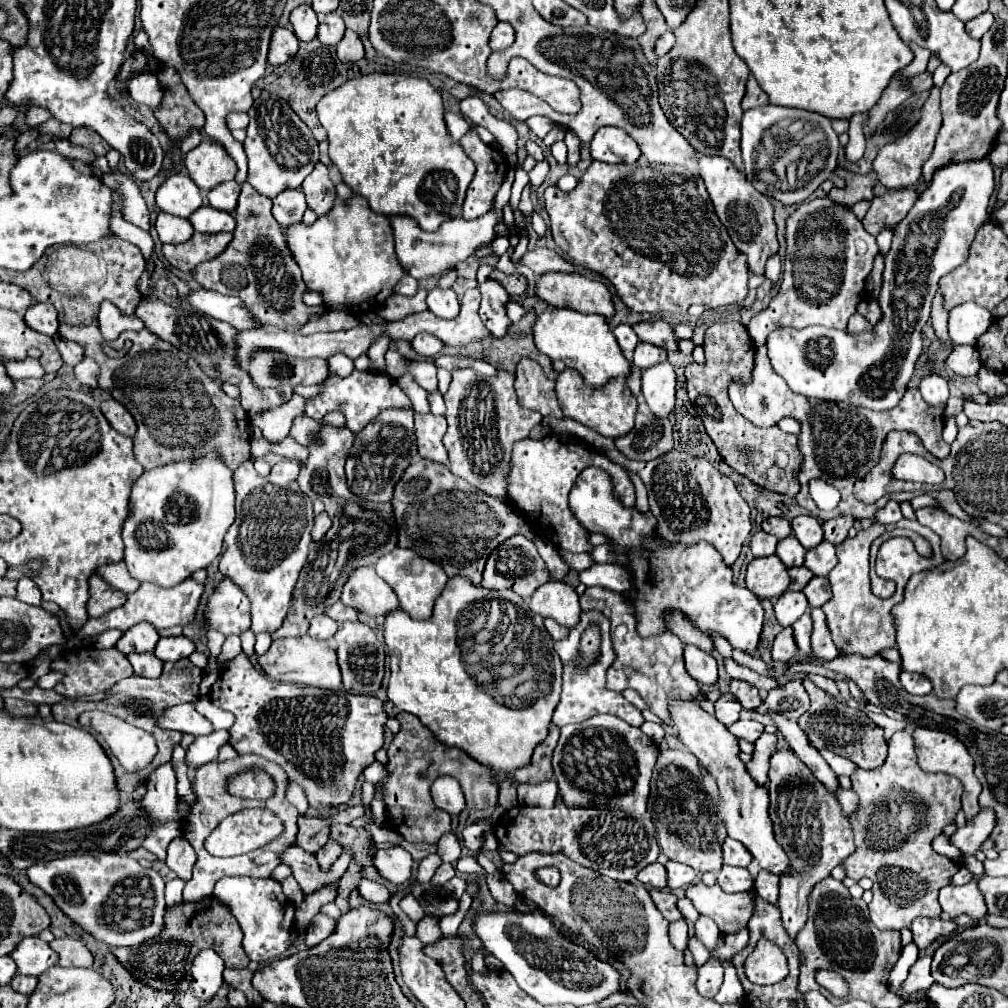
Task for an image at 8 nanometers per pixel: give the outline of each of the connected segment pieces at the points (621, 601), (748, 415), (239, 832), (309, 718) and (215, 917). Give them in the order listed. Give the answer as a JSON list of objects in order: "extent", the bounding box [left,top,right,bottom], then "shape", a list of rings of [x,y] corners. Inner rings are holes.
[{"extent":[580,586,700,722],"shape":[[[594,586],[594,588],[588,588],[580,596],[580,606],[584,610],[602,610],[602,614],[606,614],[606,618],[612,624],[612,642],[614,642],[614,650],[616,650],[618,658],[608,670],[606,688],[610,688],[614,692],[616,692],[616,688],[618,690],[634,688],[648,702],[650,710],[656,716],[660,716],[664,722],[670,722],[668,704],[672,698],[682,696],[682,700],[696,700],[700,696],[698,682],[684,668],[684,658],[682,658],[684,644],[680,642],[680,638],[672,632],[642,638],[636,632],[636,610],[634,610],[634,604],[630,602],[630,598],[626,598],[618,592],[612,592],[608,588]]]},{"extent":[730,346,950,522],"shape":[[[766,346],[758,348],[752,380],[750,382],[734,382],[734,386],[730,386],[730,400],[738,408],[738,412],[746,420],[756,422],[756,426],[772,426],[772,424],[778,424],[786,416],[792,416],[800,422],[802,430],[798,434],[798,448],[802,452],[802,468],[798,472],[798,480],[800,480],[802,488],[800,488],[796,500],[804,510],[808,510],[812,516],[816,516],[822,522],[836,518],[836,516],[842,516],[842,514],[852,516],[852,518],[872,518],[874,510],[884,506],[882,502],[876,502],[876,504],[858,502],[852,494],[852,488],[854,488],[854,482],[858,478],[866,476],[878,464],[882,442],[886,440],[888,432],[892,432],[892,430],[914,430],[922,438],[924,446],[936,458],[946,458],[950,454],[950,444],[946,444],[942,440],[944,408],[946,406],[926,404],[924,398],[920,396],[918,388],[908,388],[904,398],[898,402],[898,406],[892,410],[884,410],[884,412],[874,412],[874,410],[850,406],[844,402],[826,402],[826,400],[818,400],[818,398],[802,398],[802,396],[794,394],[786,386],[786,382],[782,382],[782,378],[778,378],[778,374],[774,374],[774,370],[766,358]],[[826,472],[844,472],[844,478],[832,478]],[[812,478],[828,480],[834,488],[840,490],[842,500],[840,500],[836,510],[824,512],[814,504],[814,500],[810,498],[810,492],[808,492],[808,482]]]},{"extent":[206,808,282,856],"shape":[[[266,808],[240,810],[206,838],[206,850],[214,856],[236,856],[264,846],[278,834],[282,834],[282,822],[274,812]]]},{"extent":[210,652,388,810],"shape":[[[242,652],[220,672],[216,684],[210,690],[210,700],[222,710],[230,710],[236,720],[230,732],[230,744],[238,754],[254,752],[280,764],[288,778],[302,786],[312,808],[328,810],[346,804],[356,788],[356,780],[366,766],[370,766],[376,758],[374,754],[384,746],[384,724],[388,714],[384,710],[384,702],[376,696],[368,694],[350,694],[346,690],[334,692],[326,688],[312,688],[300,684],[282,684],[262,676],[248,656]]]},{"extent":[110,896,248,990],"shape":[[[214,896],[198,900],[198,902],[182,902],[170,906],[166,910],[166,928],[160,936],[142,942],[140,946],[130,948],[110,948],[110,954],[142,984],[146,982],[154,990],[188,990],[192,982],[190,966],[194,956],[202,950],[210,948],[220,954],[226,962],[226,968],[246,968],[248,958],[242,950],[242,930],[238,920],[232,916],[226,904],[216,900]]]}]

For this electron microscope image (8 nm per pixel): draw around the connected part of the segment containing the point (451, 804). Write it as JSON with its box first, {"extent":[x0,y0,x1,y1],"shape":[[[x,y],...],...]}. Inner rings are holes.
{"extent":[432,776,464,816],"shape":[[[440,776],[434,780],[432,800],[440,810],[446,810],[450,816],[458,816],[464,810],[464,794],[460,784],[452,776]]]}

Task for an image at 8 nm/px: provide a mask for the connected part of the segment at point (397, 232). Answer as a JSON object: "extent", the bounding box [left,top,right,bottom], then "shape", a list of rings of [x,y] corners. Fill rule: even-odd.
{"extent":[392,168,515,280],"shape":[[[510,168],[506,178],[494,199],[494,208],[474,220],[464,220],[464,218],[452,218],[442,222],[442,226],[436,232],[424,232],[414,218],[408,216],[392,216],[392,230],[394,230],[394,240],[396,240],[396,254],[404,270],[414,276],[416,280],[422,280],[426,276],[436,276],[444,274],[450,268],[454,268],[458,262],[466,260],[470,254],[474,254],[480,246],[490,244],[494,240],[494,226],[503,221],[502,208],[509,203],[511,187],[515,178],[514,168]]]}

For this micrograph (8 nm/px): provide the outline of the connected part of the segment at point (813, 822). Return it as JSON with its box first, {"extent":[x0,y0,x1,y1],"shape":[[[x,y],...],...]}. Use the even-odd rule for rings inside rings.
{"extent":[768,750,854,938],"shape":[[[776,750],[770,758],[768,772],[768,792],[770,792],[770,818],[774,822],[776,840],[790,854],[794,874],[780,878],[780,898],[778,908],[782,912],[782,926],[790,938],[806,924],[808,916],[808,894],[816,882],[830,876],[830,872],[842,864],[854,850],[854,832],[848,818],[842,814],[842,806],[830,794],[812,770],[800,762],[800,758],[790,750]]]}

